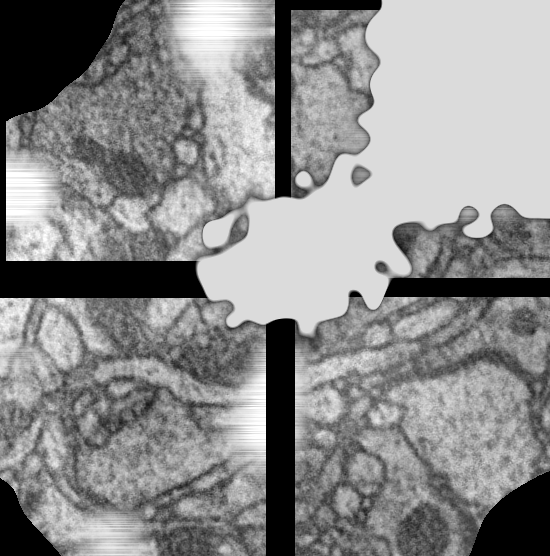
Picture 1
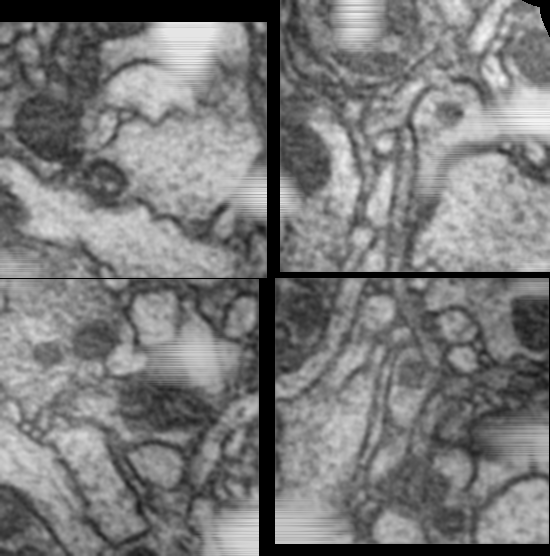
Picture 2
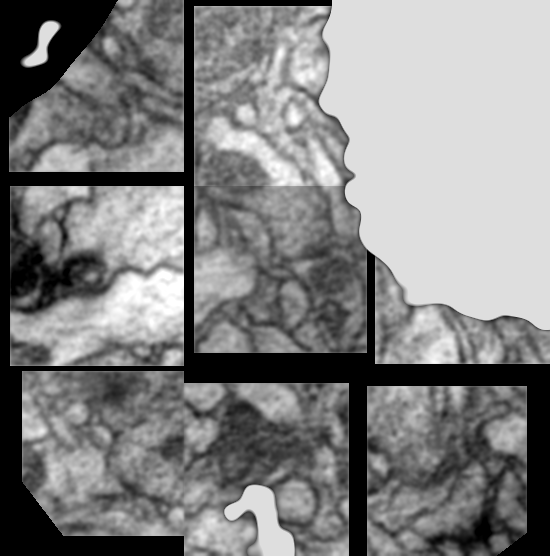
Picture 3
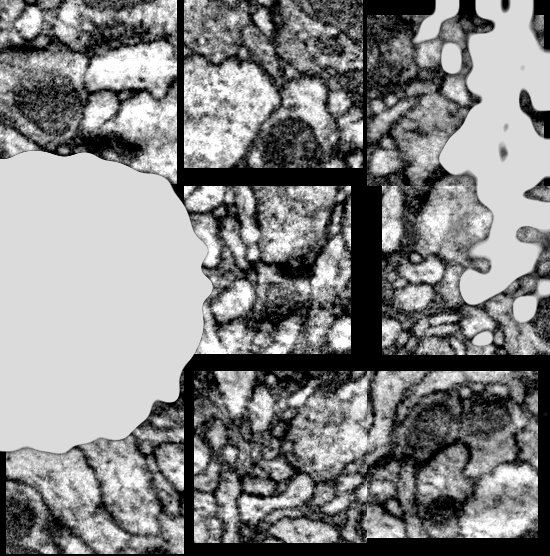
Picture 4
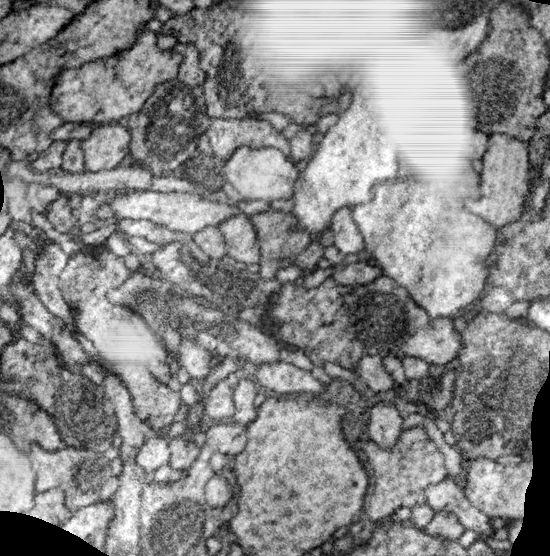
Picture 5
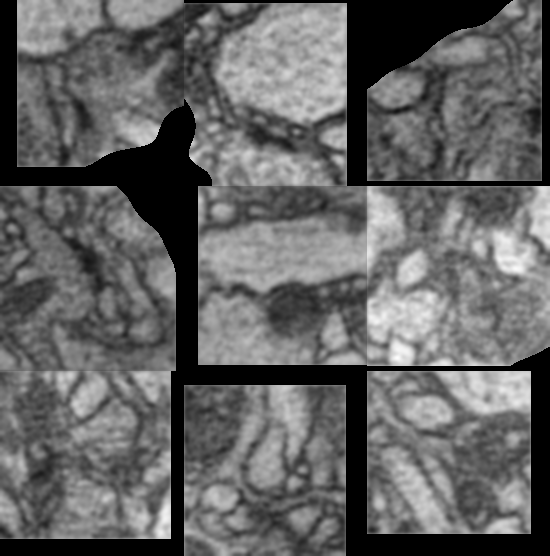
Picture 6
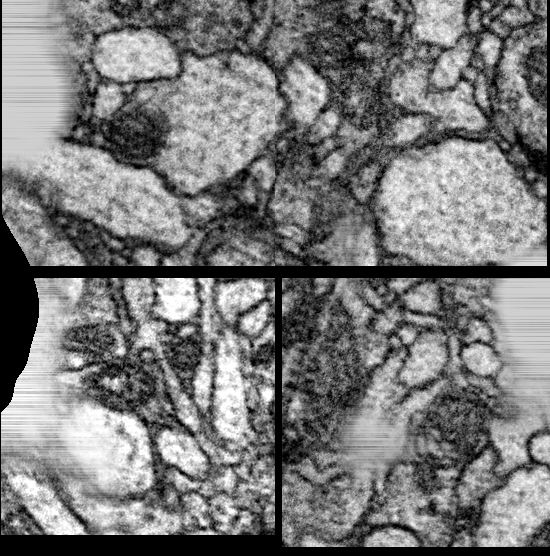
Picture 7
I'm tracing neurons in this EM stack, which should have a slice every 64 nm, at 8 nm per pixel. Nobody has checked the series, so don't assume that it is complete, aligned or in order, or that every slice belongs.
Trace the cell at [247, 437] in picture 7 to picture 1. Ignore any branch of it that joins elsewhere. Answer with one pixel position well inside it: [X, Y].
[195, 250]

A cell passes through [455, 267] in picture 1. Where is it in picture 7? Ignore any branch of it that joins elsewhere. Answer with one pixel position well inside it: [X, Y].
[410, 128]

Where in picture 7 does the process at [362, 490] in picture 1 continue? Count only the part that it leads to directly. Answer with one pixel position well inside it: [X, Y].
[479, 332]

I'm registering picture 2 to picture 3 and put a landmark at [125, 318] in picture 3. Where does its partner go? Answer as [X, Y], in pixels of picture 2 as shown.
[112, 239]

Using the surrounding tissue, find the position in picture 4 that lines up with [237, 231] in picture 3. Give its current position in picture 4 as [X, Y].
[238, 209]

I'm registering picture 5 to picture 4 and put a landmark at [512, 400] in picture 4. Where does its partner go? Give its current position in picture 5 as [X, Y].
[93, 499]

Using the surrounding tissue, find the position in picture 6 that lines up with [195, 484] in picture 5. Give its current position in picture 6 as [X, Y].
[227, 548]

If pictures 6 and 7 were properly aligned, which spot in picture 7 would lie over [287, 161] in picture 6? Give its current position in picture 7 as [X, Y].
[527, 123]

